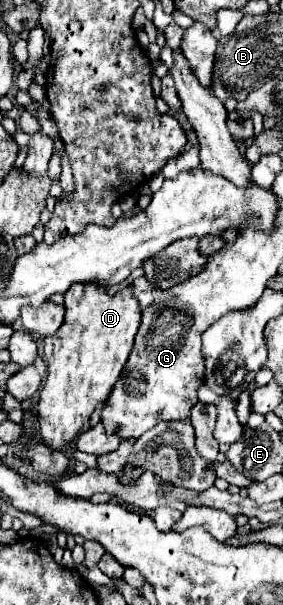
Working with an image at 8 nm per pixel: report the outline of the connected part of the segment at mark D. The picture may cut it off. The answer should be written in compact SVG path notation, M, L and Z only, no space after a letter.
M75 284L65 292L65 310L63 326L43 340L47 380L41 390L37 416L41 438L51 450L63 450L73 442L95 408L107 404L133 350L133 338L141 322L141 308L131 288L109 296L105 288Z

